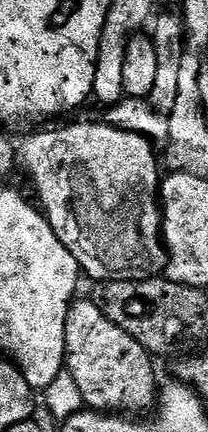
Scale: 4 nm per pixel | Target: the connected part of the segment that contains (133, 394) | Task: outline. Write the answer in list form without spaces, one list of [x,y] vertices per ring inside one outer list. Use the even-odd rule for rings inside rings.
[[[76,299],[65,318],[65,370],[73,374],[88,409],[111,414],[147,414],[156,407],[153,357],[117,322],[109,322],[94,299]]]

